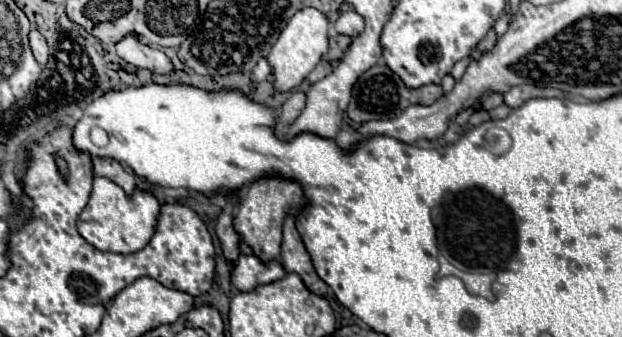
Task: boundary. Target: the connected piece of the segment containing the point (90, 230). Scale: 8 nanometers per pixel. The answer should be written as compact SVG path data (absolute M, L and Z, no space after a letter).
M94 178L94 188L86 208L78 216L78 232L90 242L94 248L102 252L130 254L142 250L156 232L156 222L160 216L158 200L142 190L134 190L132 198L124 194L124 190L108 178Z

